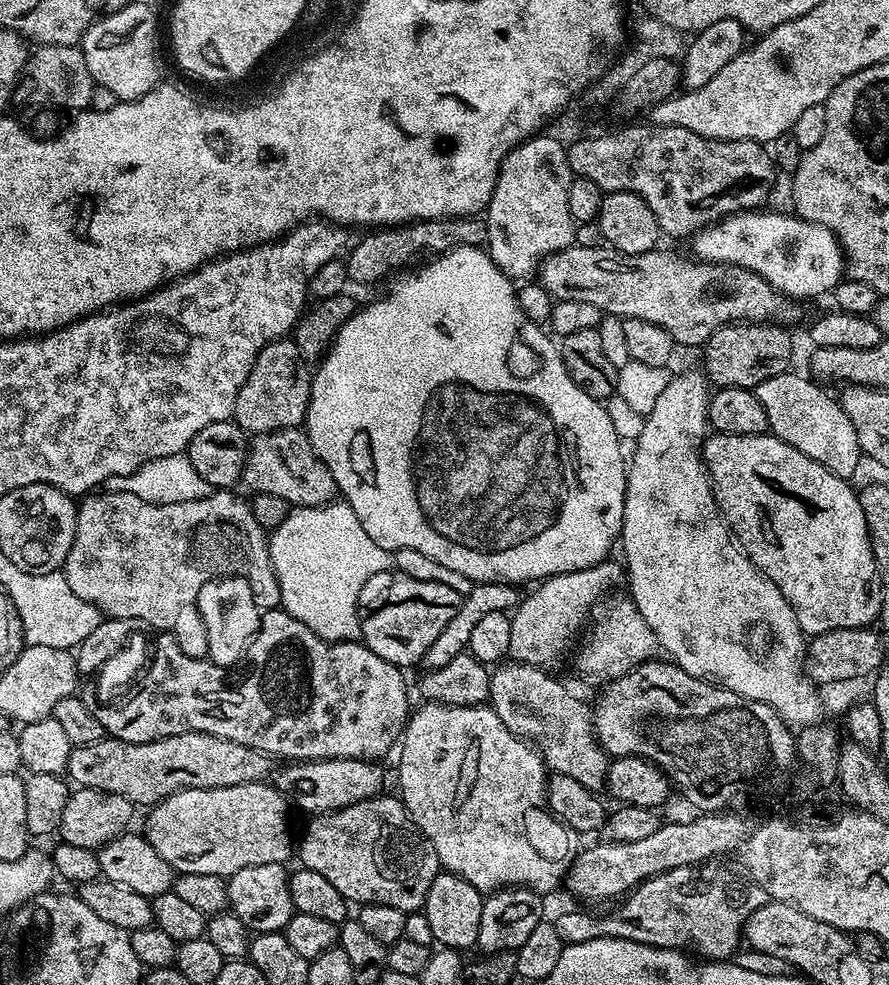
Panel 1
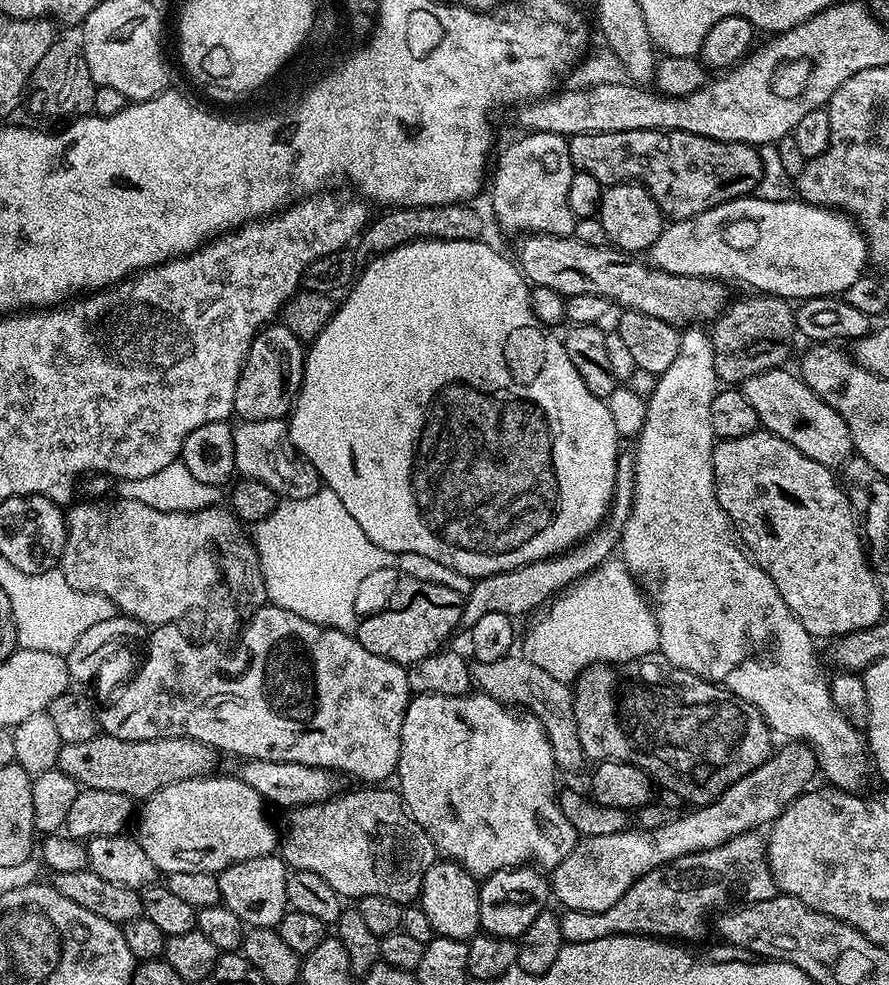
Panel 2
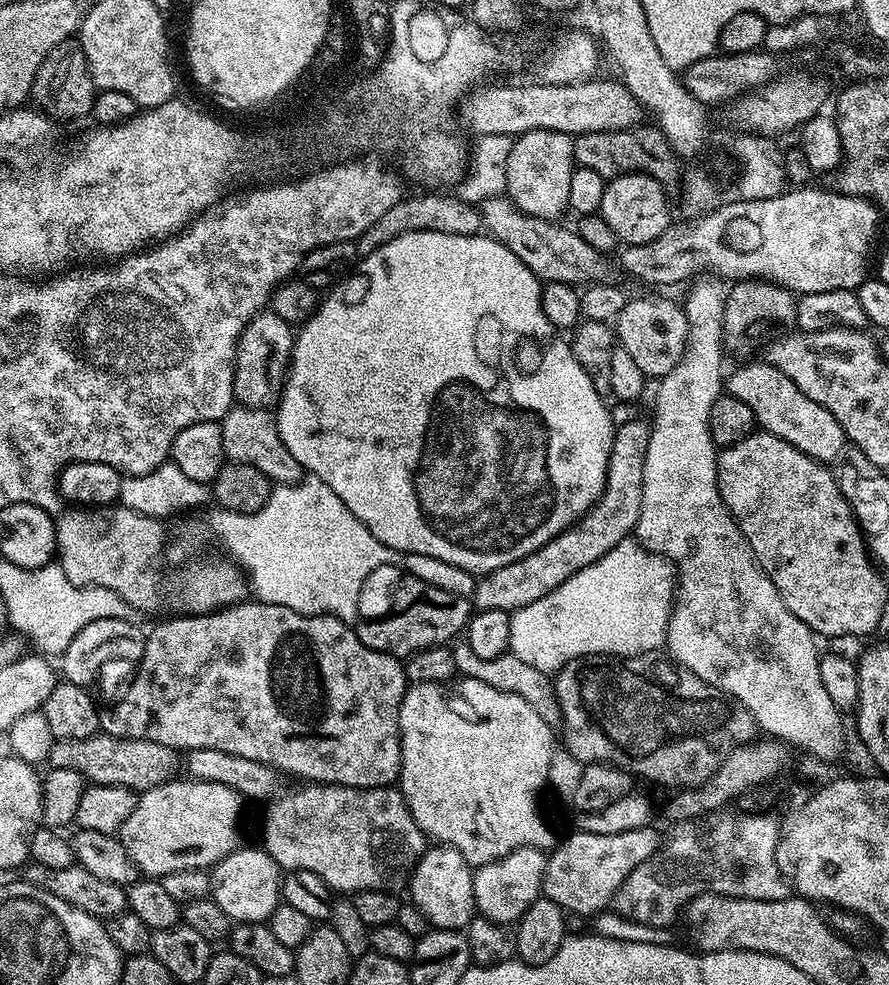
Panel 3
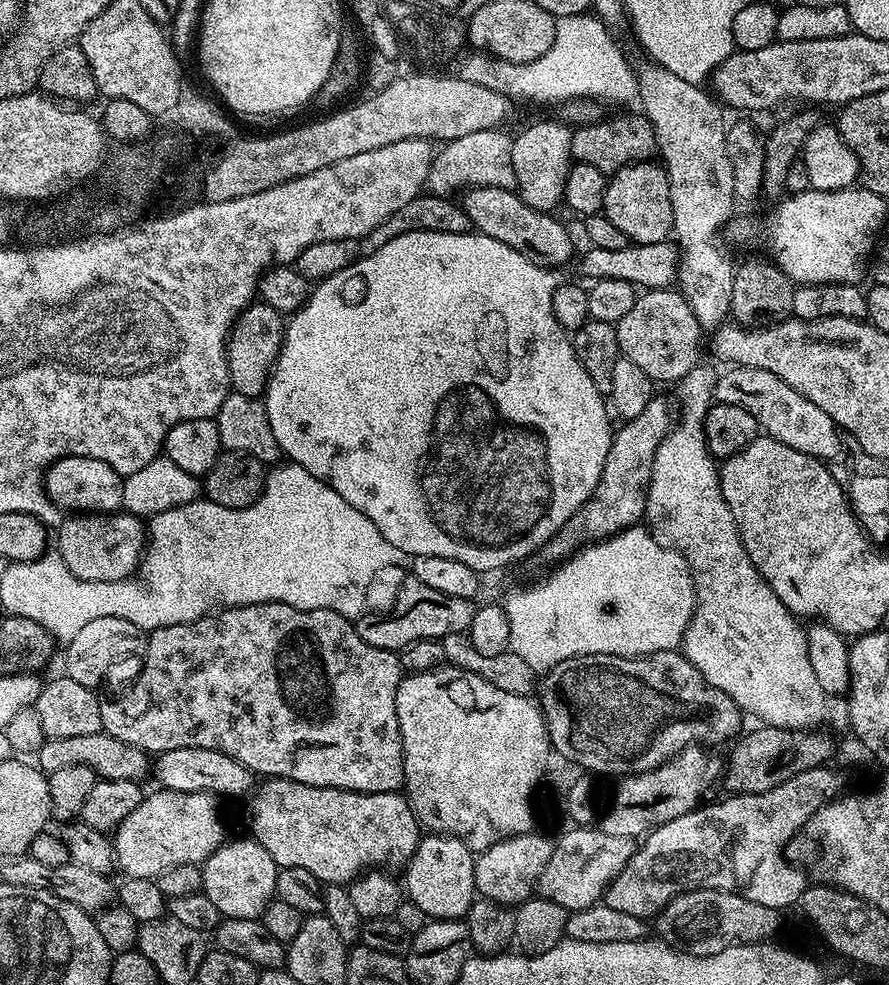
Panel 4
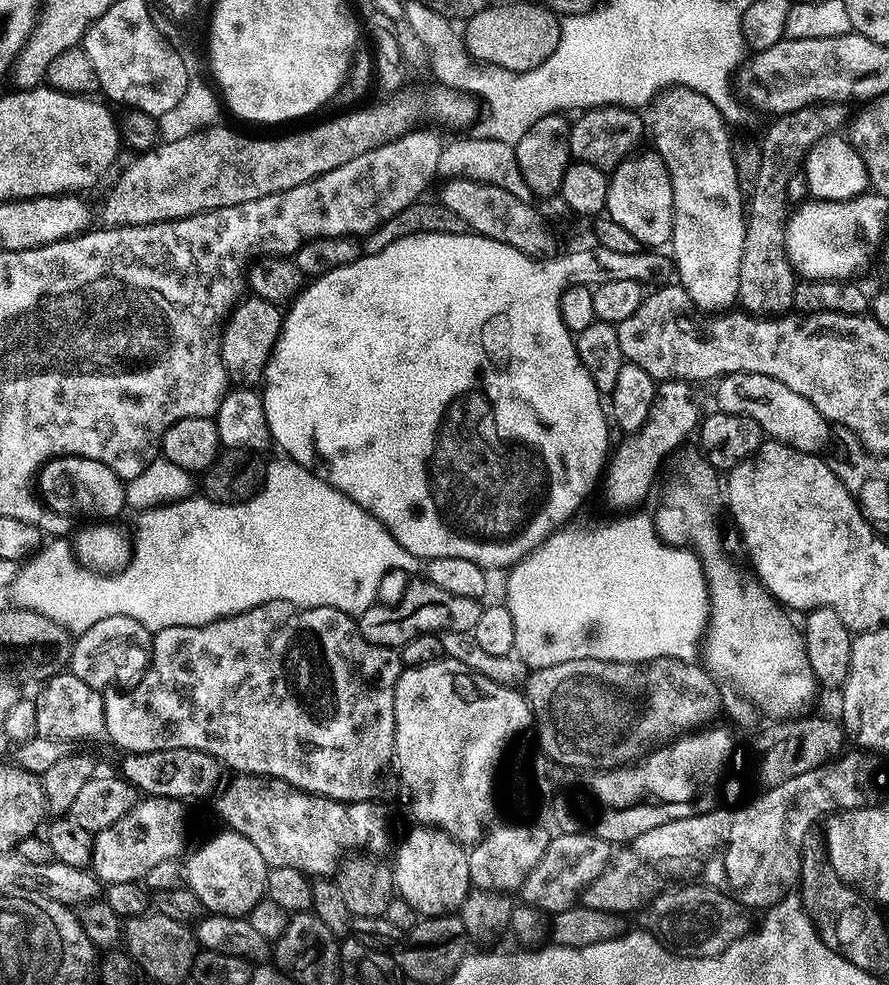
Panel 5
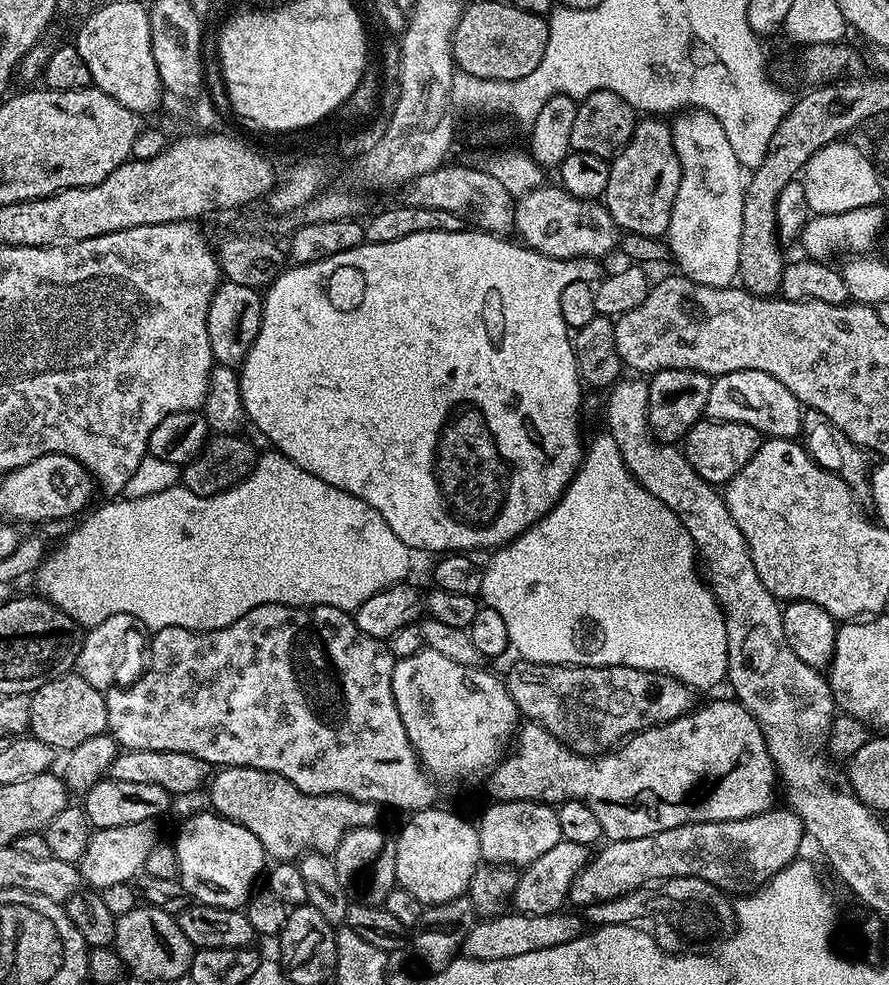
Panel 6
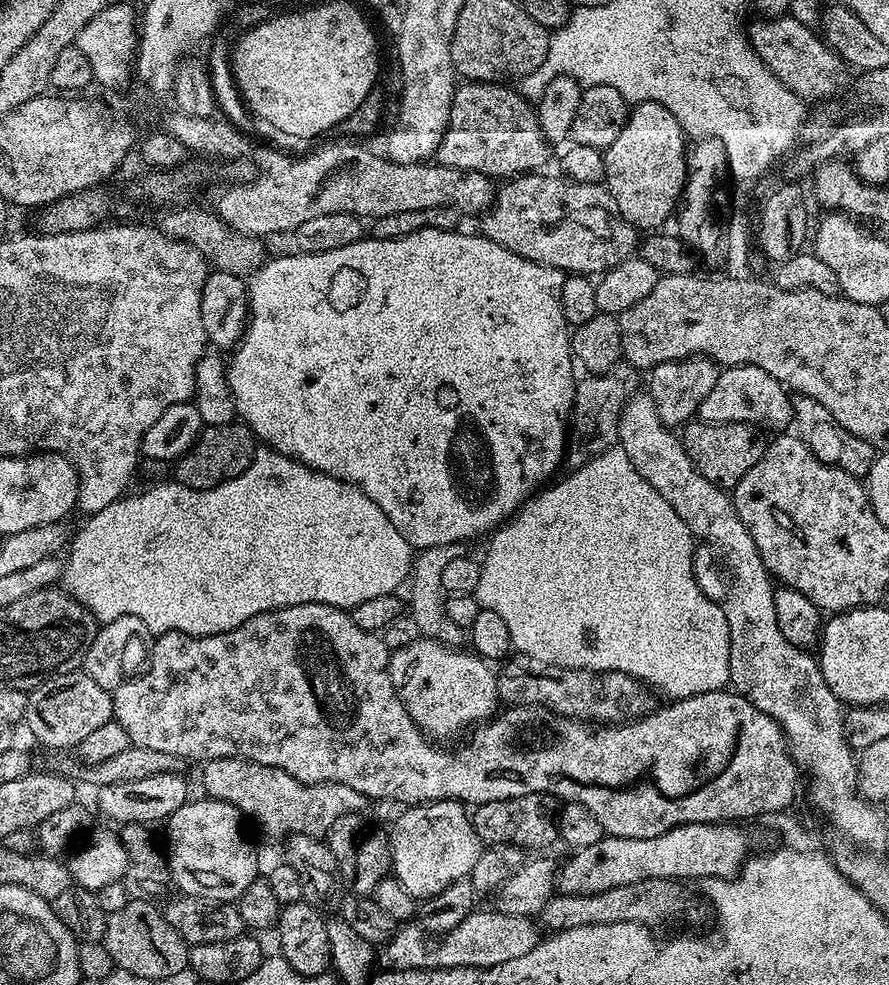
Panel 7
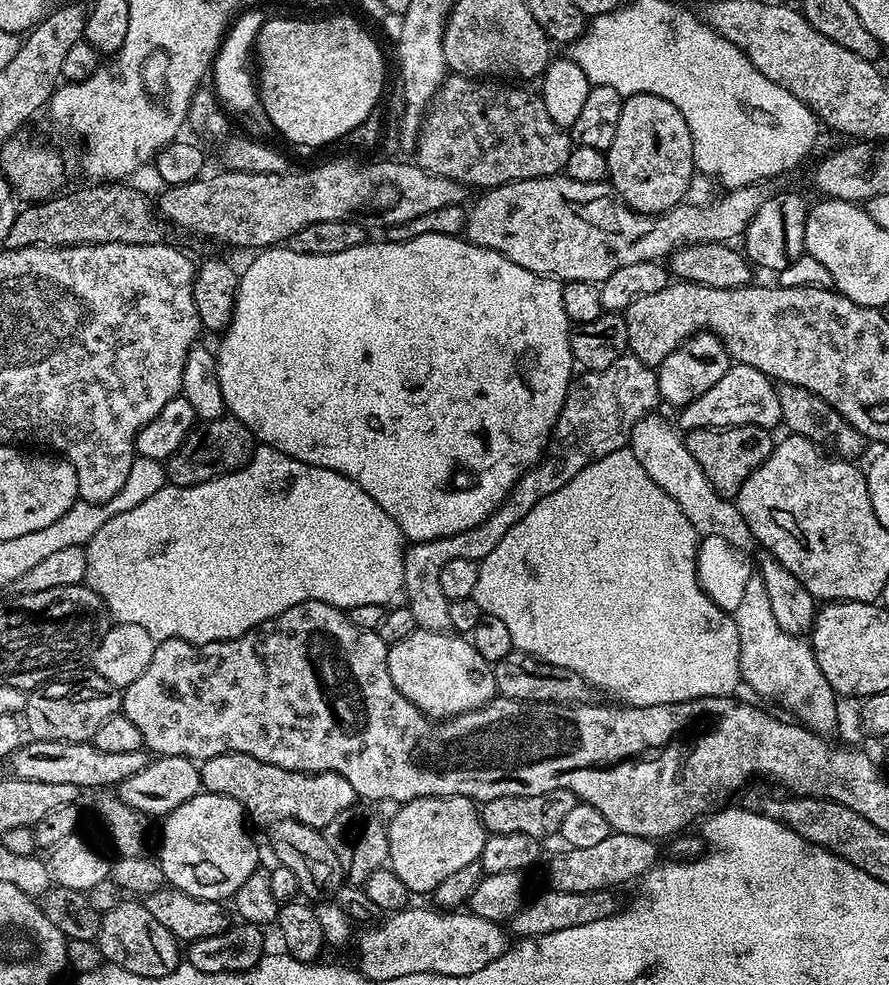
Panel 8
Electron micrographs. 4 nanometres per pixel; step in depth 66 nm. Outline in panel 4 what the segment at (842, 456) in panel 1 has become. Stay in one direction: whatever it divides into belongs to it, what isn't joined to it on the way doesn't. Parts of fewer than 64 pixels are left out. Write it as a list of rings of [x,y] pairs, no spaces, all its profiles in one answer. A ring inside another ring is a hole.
[[[735,366],[724,371],[728,372],[716,376],[714,396],[719,403],[733,404],[746,410],[746,414],[754,414],[767,435],[794,450],[802,450],[802,454],[810,454],[825,462],[831,461],[831,456],[839,454],[842,433],[830,414],[826,414],[826,410],[818,410],[818,406],[814,406],[810,398],[802,398],[798,390],[786,386],[778,374],[770,374],[770,370]]]

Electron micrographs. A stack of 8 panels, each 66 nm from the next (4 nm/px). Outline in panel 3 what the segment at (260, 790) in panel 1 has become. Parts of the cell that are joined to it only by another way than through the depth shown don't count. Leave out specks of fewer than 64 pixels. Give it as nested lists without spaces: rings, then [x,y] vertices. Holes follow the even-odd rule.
[[[178,779],[141,791],[134,814],[118,833],[137,869],[148,878],[174,874],[174,870],[211,869],[242,844],[240,811],[246,804],[241,795],[218,782]]]

